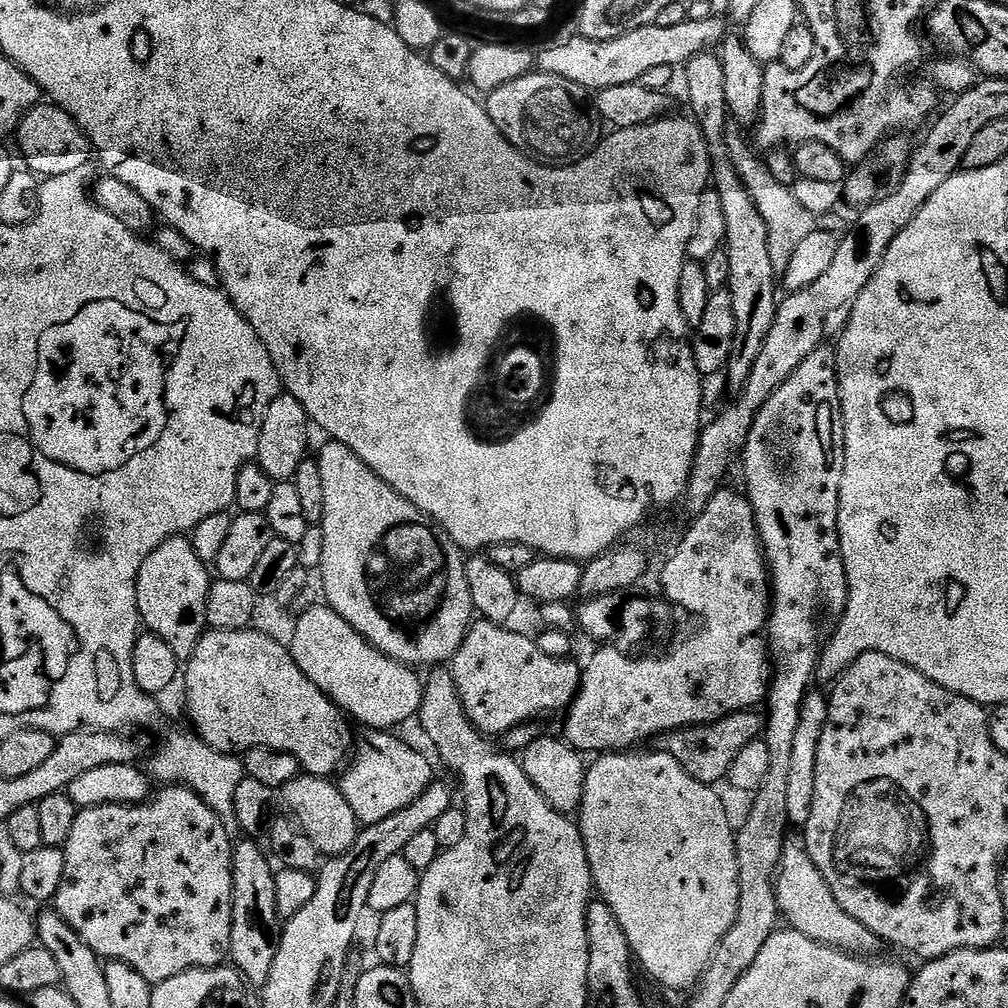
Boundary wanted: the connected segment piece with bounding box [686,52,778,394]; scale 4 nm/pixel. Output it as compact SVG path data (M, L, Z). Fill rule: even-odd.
M703 52L701 56L695 56L693 60L688 61L686 71L688 71L688 104L692 107L691 115L700 125L708 143L708 154L712 158L714 191L718 194L718 198L722 198L722 211L726 218L724 243L730 256L730 276L726 291L732 295L734 302L736 327L734 350L730 350L726 375L729 389L738 394L746 386L750 370L754 370L758 350L762 350L762 342L766 342L770 326L774 326L778 307L778 295L776 296L778 273L770 260L766 222L763 221L754 198L743 184L739 170L731 164L731 158L728 156L725 135L730 113L726 106L726 78L722 75L720 57L712 52Z

